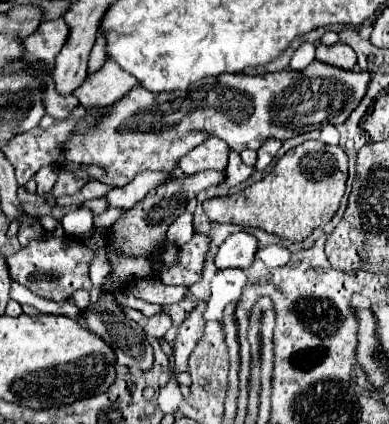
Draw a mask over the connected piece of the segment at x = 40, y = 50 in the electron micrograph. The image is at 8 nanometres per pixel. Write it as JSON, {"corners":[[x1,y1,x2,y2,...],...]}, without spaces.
{"corners":[[63,18,41,22,39,28,23,40,23,48,29,56,51,64,63,46,63,38,67,38,67,24]]}

